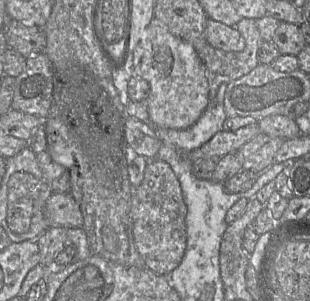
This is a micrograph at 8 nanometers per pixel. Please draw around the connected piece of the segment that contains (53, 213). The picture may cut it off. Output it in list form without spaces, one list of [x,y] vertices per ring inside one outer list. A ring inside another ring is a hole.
[[[69,192],[51,195],[46,202],[45,218],[50,227],[83,229],[80,206]]]

